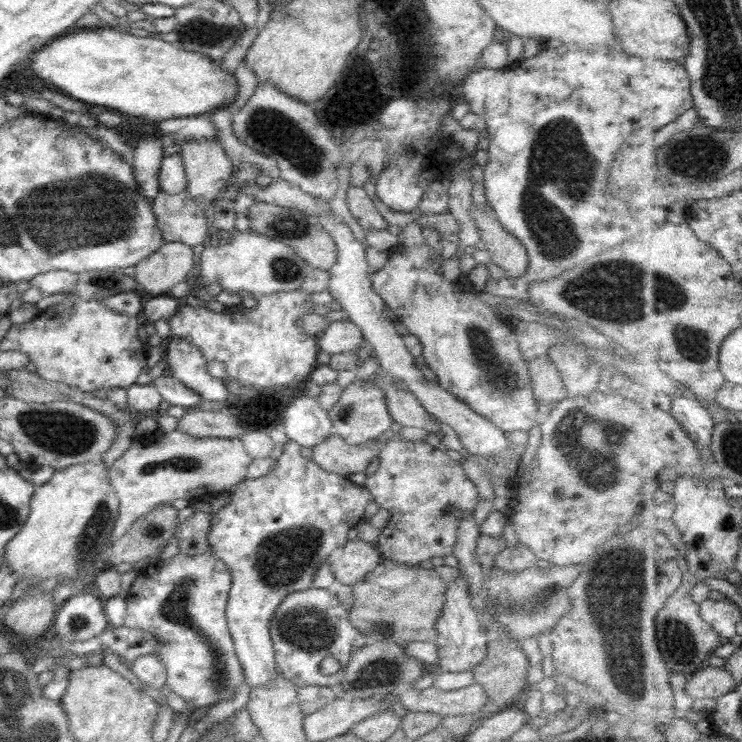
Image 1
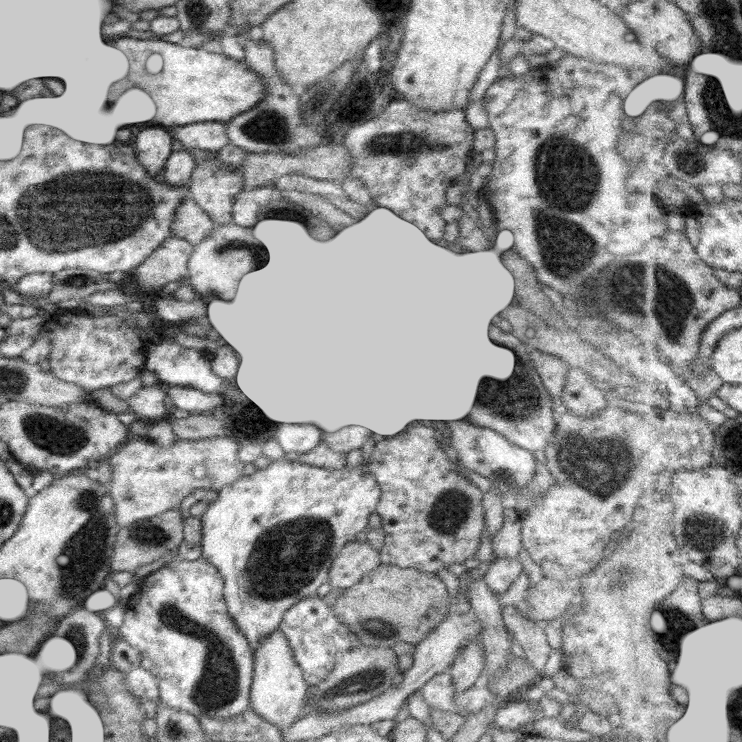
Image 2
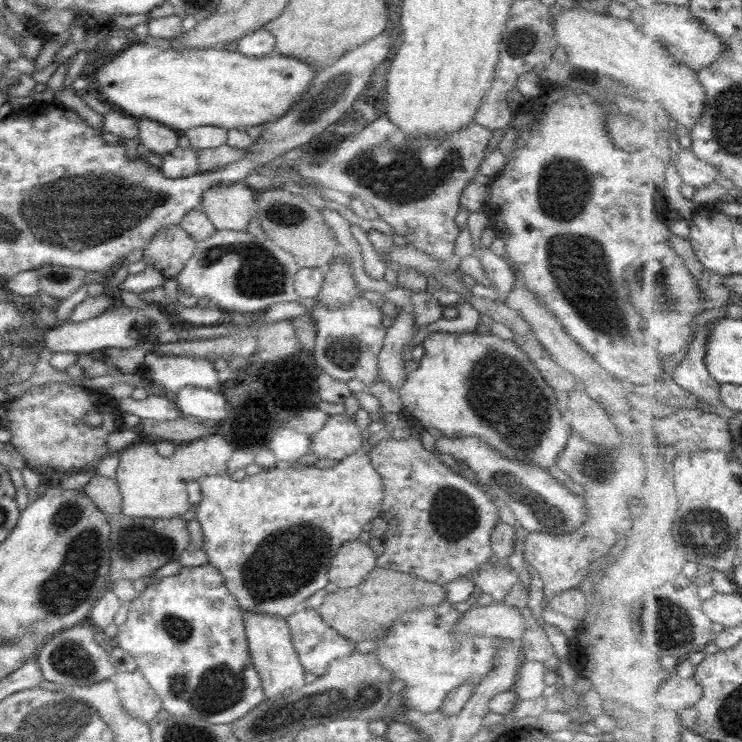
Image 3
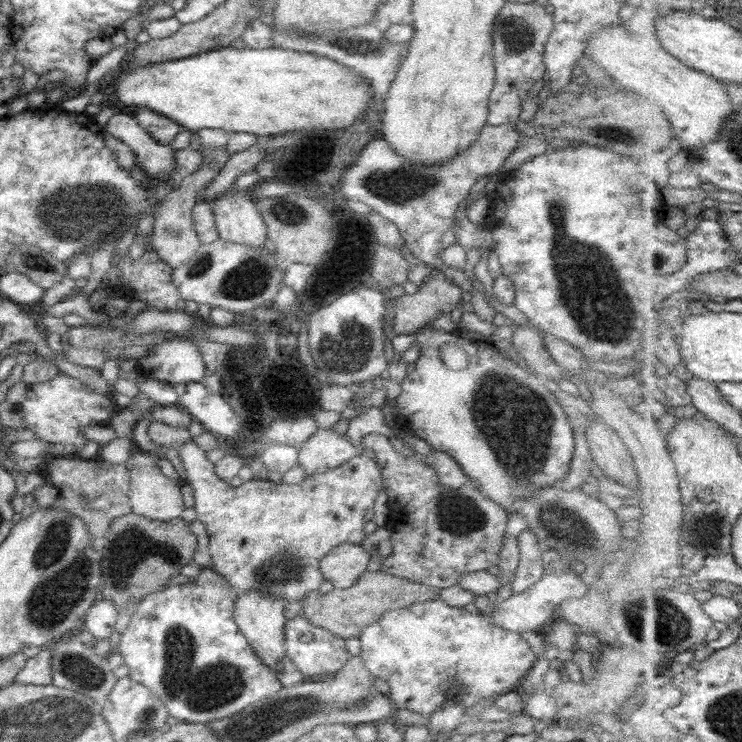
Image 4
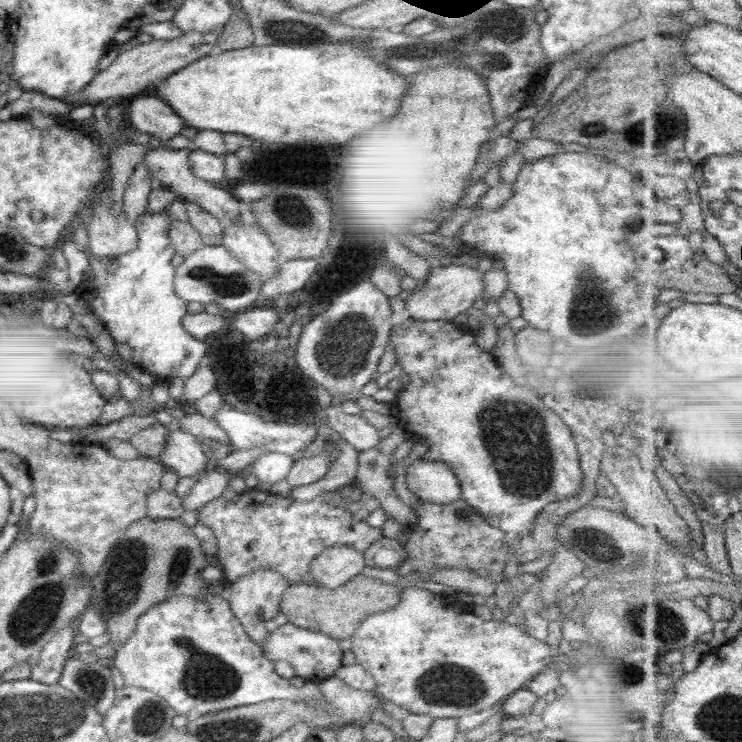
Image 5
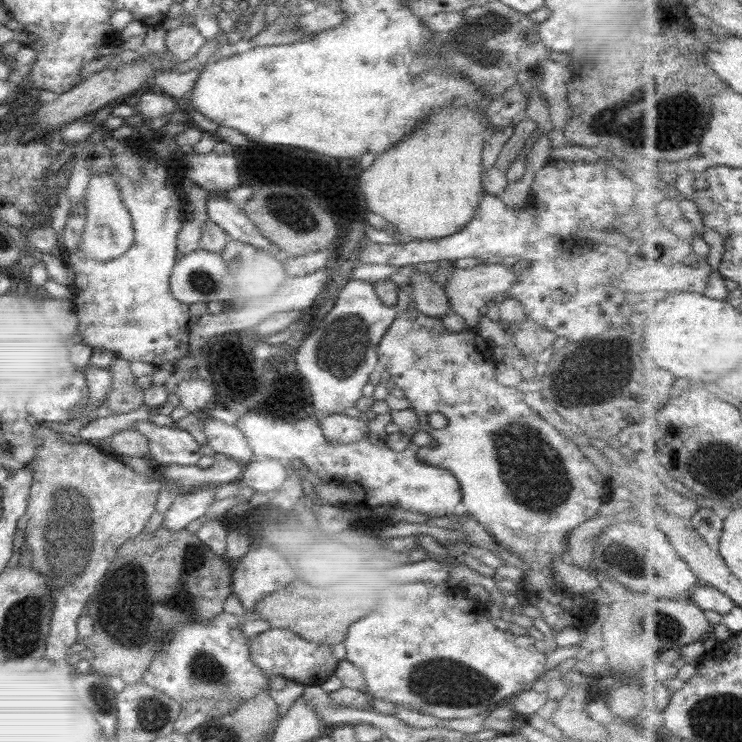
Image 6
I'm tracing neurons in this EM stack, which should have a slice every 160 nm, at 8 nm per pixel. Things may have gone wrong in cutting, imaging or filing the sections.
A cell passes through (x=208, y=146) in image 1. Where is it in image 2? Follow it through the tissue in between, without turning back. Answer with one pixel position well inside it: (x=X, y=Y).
(x=213, y=188)

